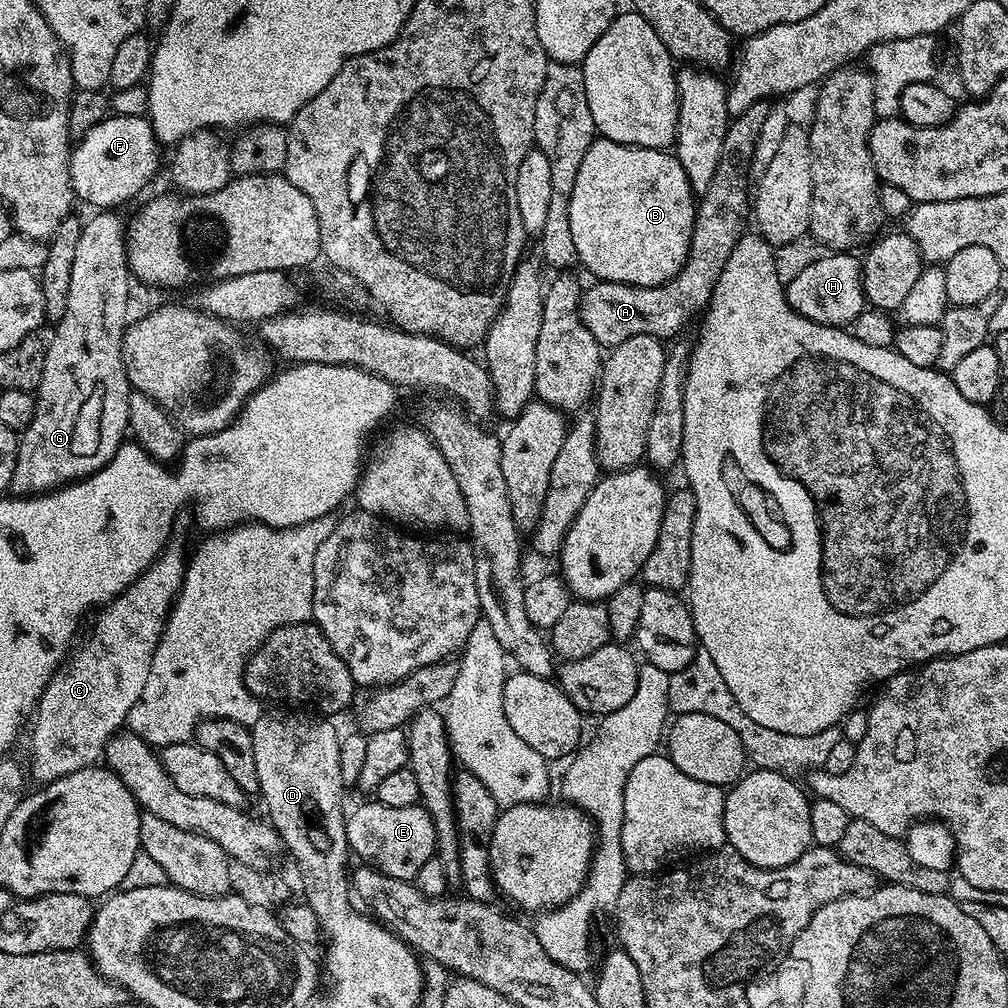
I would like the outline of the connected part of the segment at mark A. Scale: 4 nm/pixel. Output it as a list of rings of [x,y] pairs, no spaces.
[[[759,100],[754,102],[754,106],[742,110],[742,114],[729,119],[726,138],[722,142],[722,158],[718,158],[718,170],[714,170],[714,178],[710,182],[710,186],[706,186],[706,190],[699,193],[698,196],[696,225],[692,231],[688,261],[680,267],[679,274],[667,280],[665,284],[655,284],[649,288],[643,288],[637,284],[615,284],[606,280],[593,283],[593,288],[585,287],[583,289],[580,298],[580,317],[586,330],[590,330],[590,334],[594,334],[594,338],[600,343],[601,349],[617,348],[619,344],[626,342],[626,338],[638,338],[638,334],[657,338],[672,336],[691,318],[692,311],[700,314],[708,307],[710,298],[714,294],[714,286],[718,282],[730,254],[740,241],[745,239],[744,227],[750,224],[750,173],[748,167],[756,149],[758,134],[762,134],[762,126],[769,107],[768,100]]]

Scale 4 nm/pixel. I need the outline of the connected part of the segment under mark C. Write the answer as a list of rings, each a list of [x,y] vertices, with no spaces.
[[[175,542],[169,543],[156,561],[121,596],[116,596],[95,613],[96,621],[92,624],[88,641],[80,649],[77,647],[67,663],[52,675],[52,681],[46,686],[34,709],[36,721],[32,724],[30,776],[37,780],[37,785],[43,786],[66,774],[93,767],[103,757],[108,739],[125,727],[124,719],[131,714],[132,708],[134,712],[146,695],[154,650],[164,632],[172,603],[184,582],[185,567],[186,552],[184,556],[183,550]]]

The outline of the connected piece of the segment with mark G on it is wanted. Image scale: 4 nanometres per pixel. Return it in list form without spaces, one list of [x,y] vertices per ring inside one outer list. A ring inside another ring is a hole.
[[[104,210],[92,221],[84,224],[82,234],[78,234],[78,247],[74,253],[74,267],[70,269],[70,294],[66,298],[66,314],[62,314],[62,318],[55,325],[56,337],[46,344],[46,358],[44,359],[44,369],[42,370],[42,382],[36,389],[34,395],[36,397],[36,409],[32,415],[30,426],[19,437],[20,449],[18,450],[18,458],[14,466],[14,474],[12,475],[11,491],[15,495],[26,497],[35,496],[51,492],[55,489],[64,487],[65,484],[72,483],[73,480],[82,480],[86,476],[93,476],[98,469],[104,468],[110,458],[114,458],[114,454],[125,443],[126,436],[124,432],[129,431],[128,426],[128,394],[130,385],[128,382],[128,372],[124,369],[124,329],[129,323],[128,316],[128,280],[130,281],[130,273],[128,271],[128,242],[126,239],[126,220],[116,216],[115,211]]]

